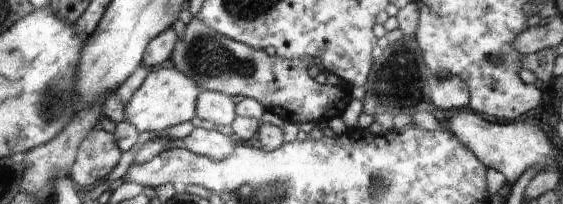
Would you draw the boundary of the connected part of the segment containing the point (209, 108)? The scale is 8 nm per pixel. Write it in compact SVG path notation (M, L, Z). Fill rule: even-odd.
M202 90L196 100L196 116L213 124L231 124L236 117L236 98L222 92Z

